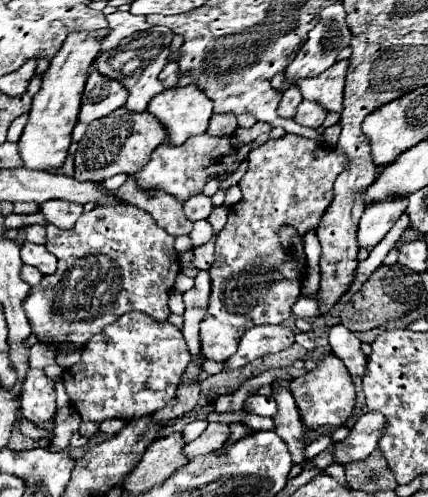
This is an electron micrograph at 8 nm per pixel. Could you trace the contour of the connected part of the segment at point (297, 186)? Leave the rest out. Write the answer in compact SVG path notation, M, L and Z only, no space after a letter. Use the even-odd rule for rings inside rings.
M286 133L280 139L268 139L264 145L248 153L248 171L240 179L238 187L242 189L242 199L230 207L228 221L216 237L216 259L210 267L212 295L204 321L200 323L202 353L210 353L214 361L226 361L236 351L240 337L256 325L282 323L292 315L292 305L300 295L300 265L292 261L288 251L280 245L278 227L292 225L300 235L308 229L316 229L328 201L332 201L332 183L340 169L344 167L346 157L336 153L336 149L326 149L314 139L298 137Z

